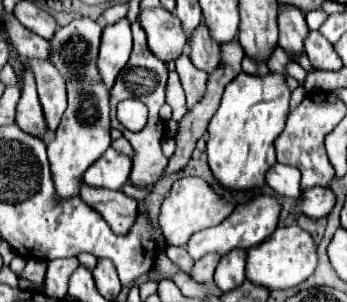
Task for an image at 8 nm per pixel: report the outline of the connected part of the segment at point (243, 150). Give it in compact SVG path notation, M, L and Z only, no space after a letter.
M238 74L224 90L222 104L208 126L208 166L224 190L246 192L266 184L266 170L276 164L274 140L284 130L290 90L284 76Z

